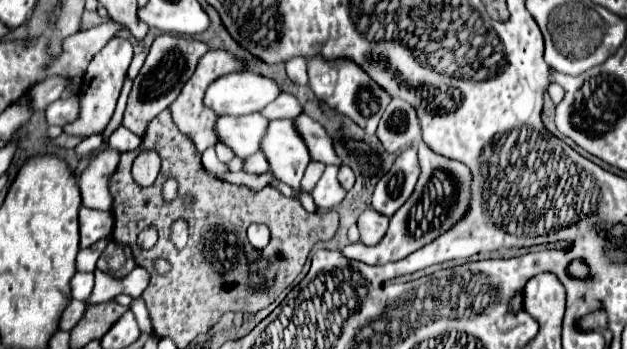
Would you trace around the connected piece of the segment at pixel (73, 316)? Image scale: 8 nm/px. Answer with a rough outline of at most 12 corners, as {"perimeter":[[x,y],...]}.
{"perimeter":[[75,299],[61,315],[59,329],[71,329],[83,319],[87,305]]}

